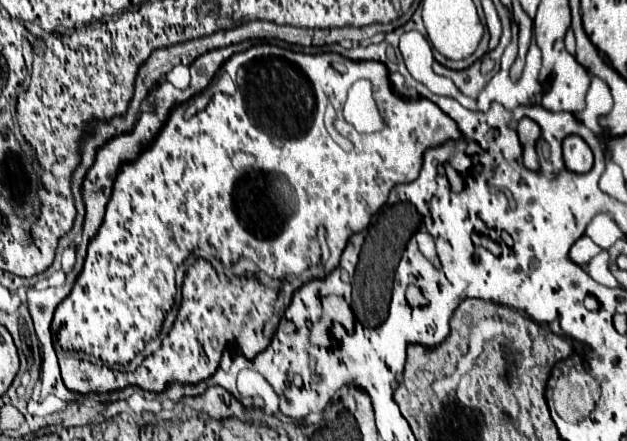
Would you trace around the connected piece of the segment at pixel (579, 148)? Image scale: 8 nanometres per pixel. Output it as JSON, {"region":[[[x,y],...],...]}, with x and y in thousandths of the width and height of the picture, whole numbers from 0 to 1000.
{"region":[[[907,306],[898,315],[898,361],[904,383],[917,392],[939,392],[946,379],[946,347],[923,306]]]}

